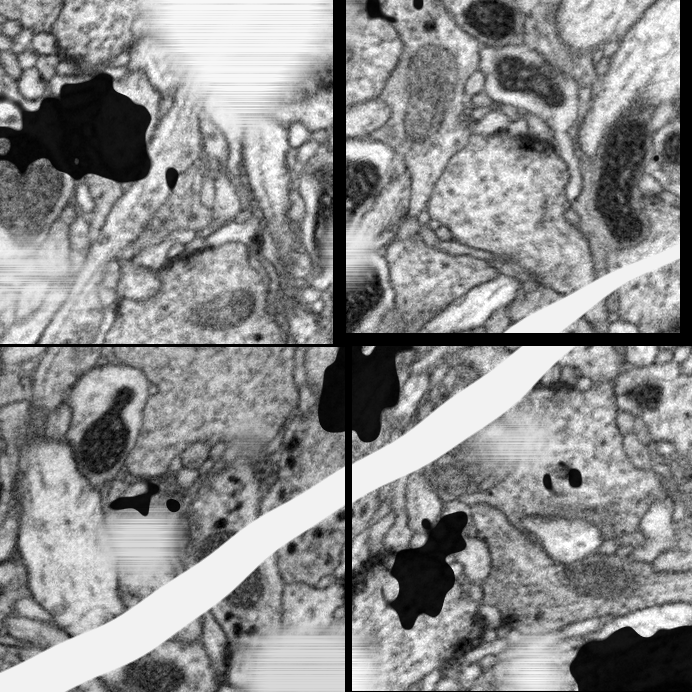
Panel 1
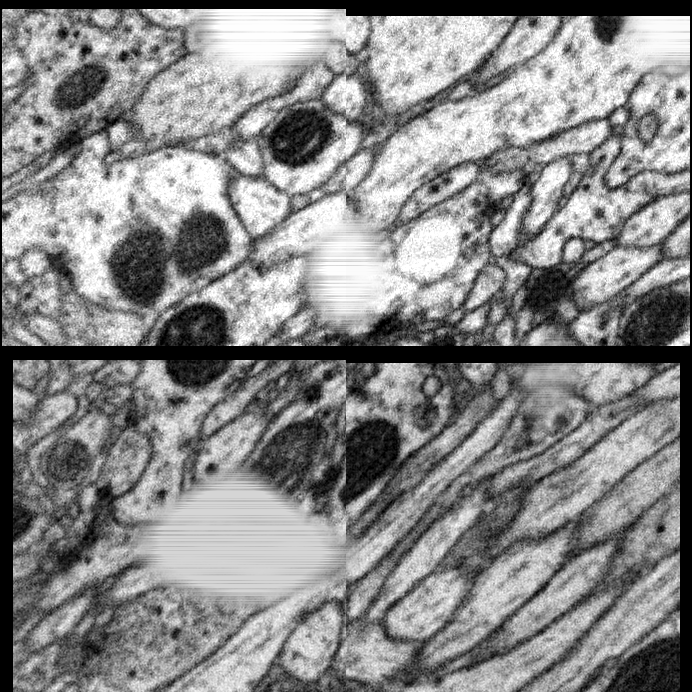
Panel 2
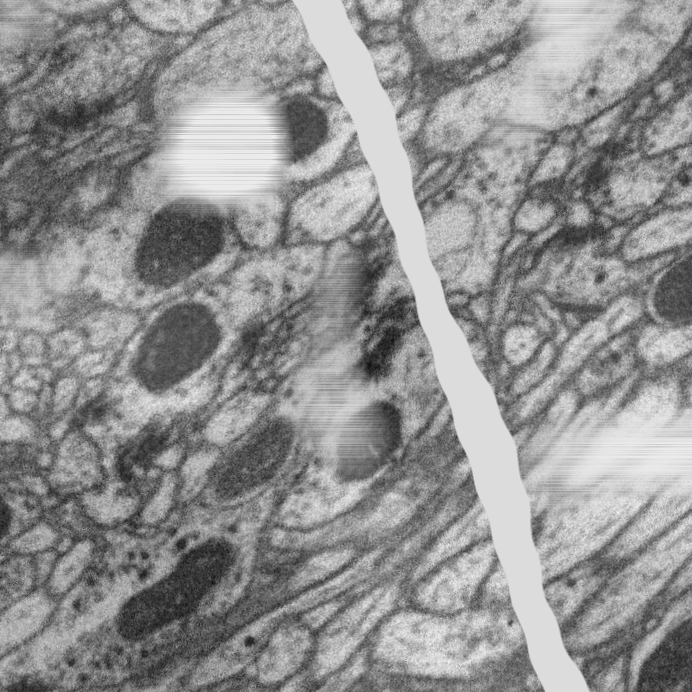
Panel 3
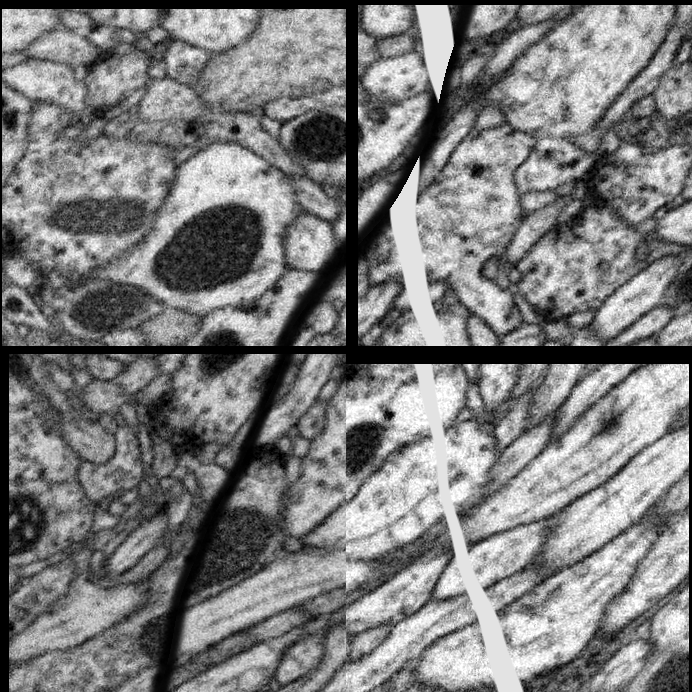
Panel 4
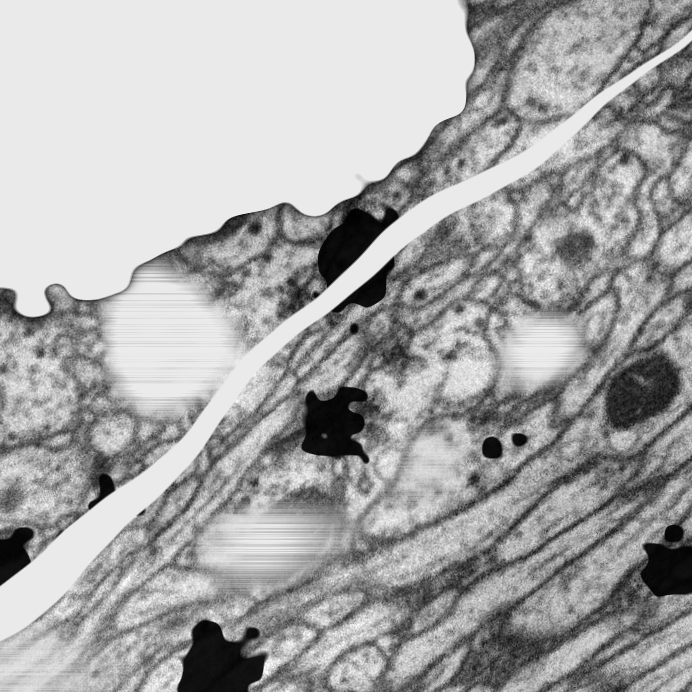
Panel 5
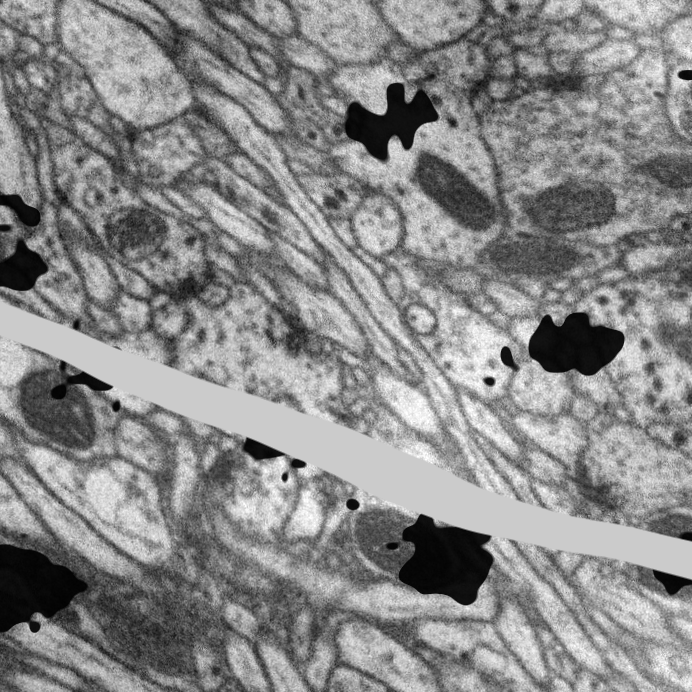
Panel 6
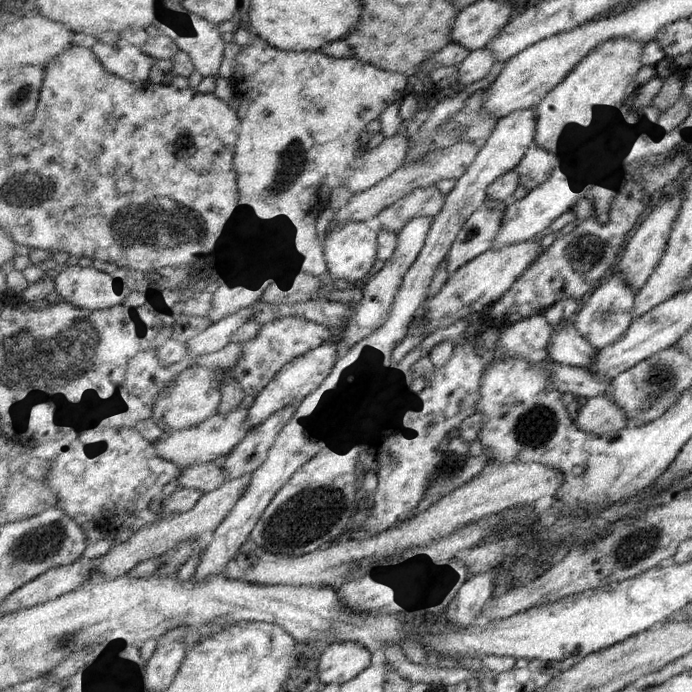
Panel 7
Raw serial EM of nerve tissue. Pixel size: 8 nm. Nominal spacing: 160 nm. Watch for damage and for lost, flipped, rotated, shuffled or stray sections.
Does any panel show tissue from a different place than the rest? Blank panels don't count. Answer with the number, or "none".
1

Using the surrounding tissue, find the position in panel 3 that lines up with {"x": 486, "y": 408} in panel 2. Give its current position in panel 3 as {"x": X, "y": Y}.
{"x": 523, "y": 382}

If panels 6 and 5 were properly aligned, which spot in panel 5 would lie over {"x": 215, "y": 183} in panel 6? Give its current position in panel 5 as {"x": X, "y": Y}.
{"x": 497, "y": 208}

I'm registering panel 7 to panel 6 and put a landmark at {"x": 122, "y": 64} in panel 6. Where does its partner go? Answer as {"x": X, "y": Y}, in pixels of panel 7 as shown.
{"x": 598, "y": 88}

